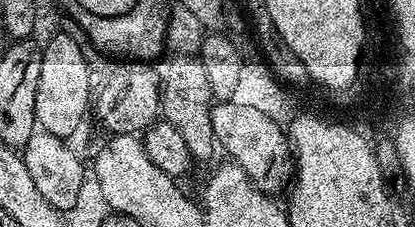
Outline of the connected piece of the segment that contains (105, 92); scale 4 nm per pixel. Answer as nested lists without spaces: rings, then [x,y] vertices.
[[[123,61],[120,67],[110,68],[107,80],[98,84],[93,95],[93,115],[99,118],[107,133],[134,135],[147,130],[161,115],[161,80],[154,70],[146,71],[139,61]]]

